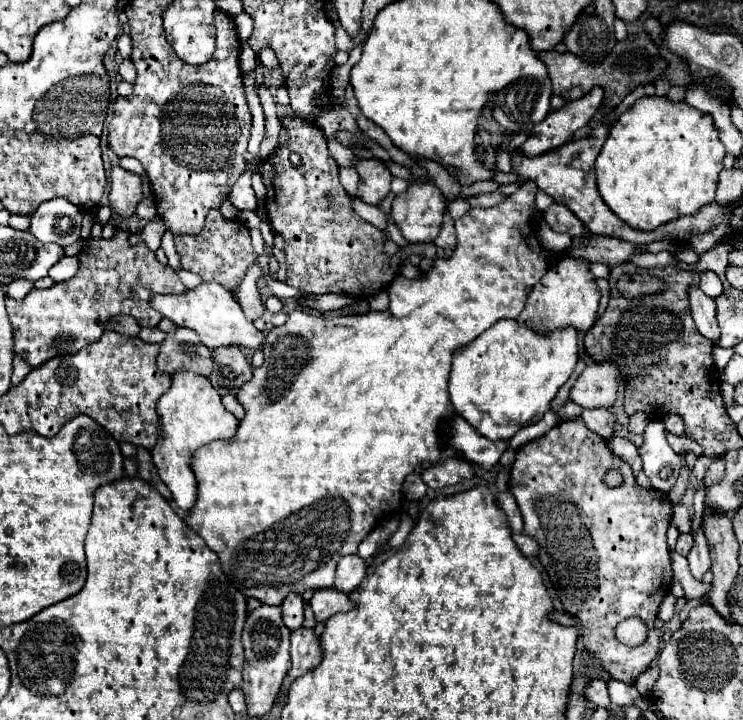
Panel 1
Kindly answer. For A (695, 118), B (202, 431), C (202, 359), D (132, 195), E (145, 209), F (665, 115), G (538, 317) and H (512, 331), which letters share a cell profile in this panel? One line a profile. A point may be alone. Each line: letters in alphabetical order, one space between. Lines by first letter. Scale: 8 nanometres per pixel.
A F
B
C
D
E
G
H

